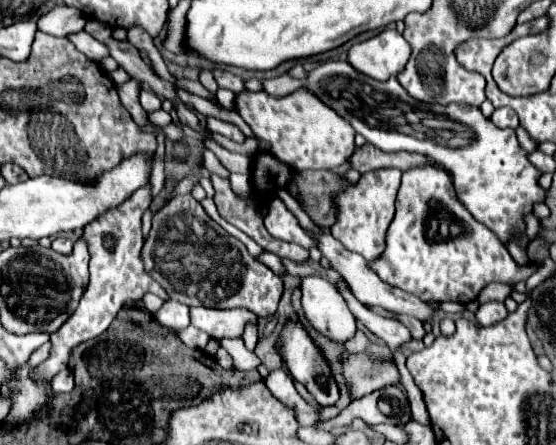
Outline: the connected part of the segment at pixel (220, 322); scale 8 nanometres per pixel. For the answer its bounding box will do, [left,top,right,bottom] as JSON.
[191,307,257,337]

